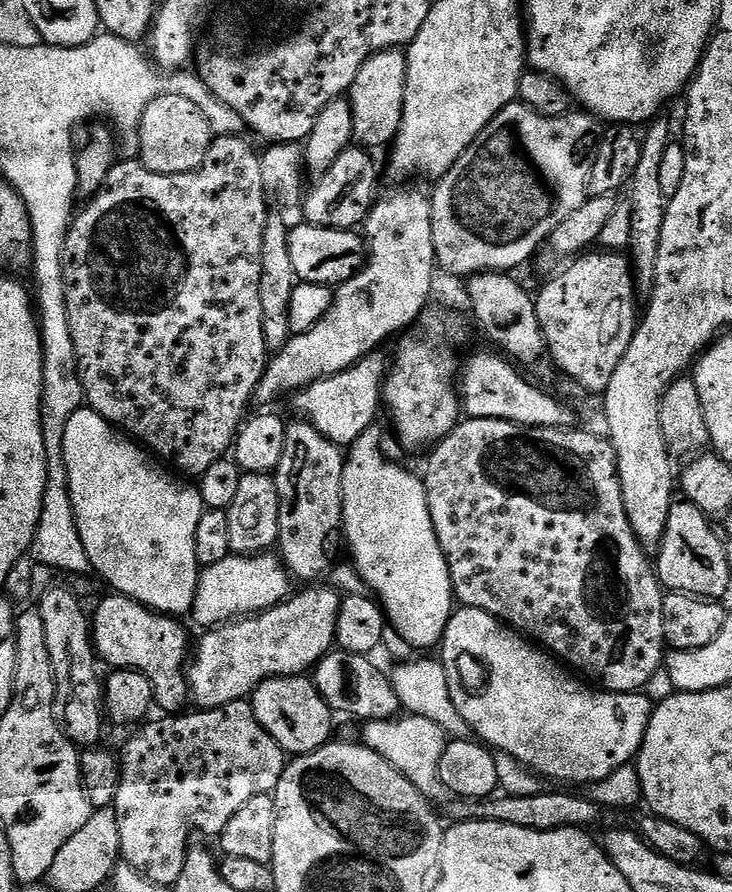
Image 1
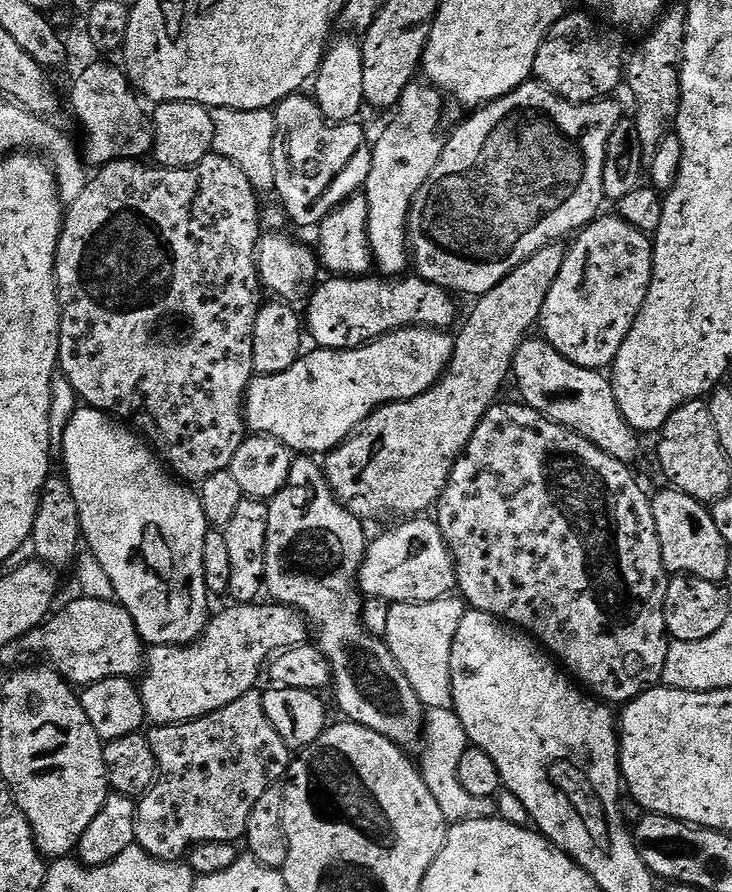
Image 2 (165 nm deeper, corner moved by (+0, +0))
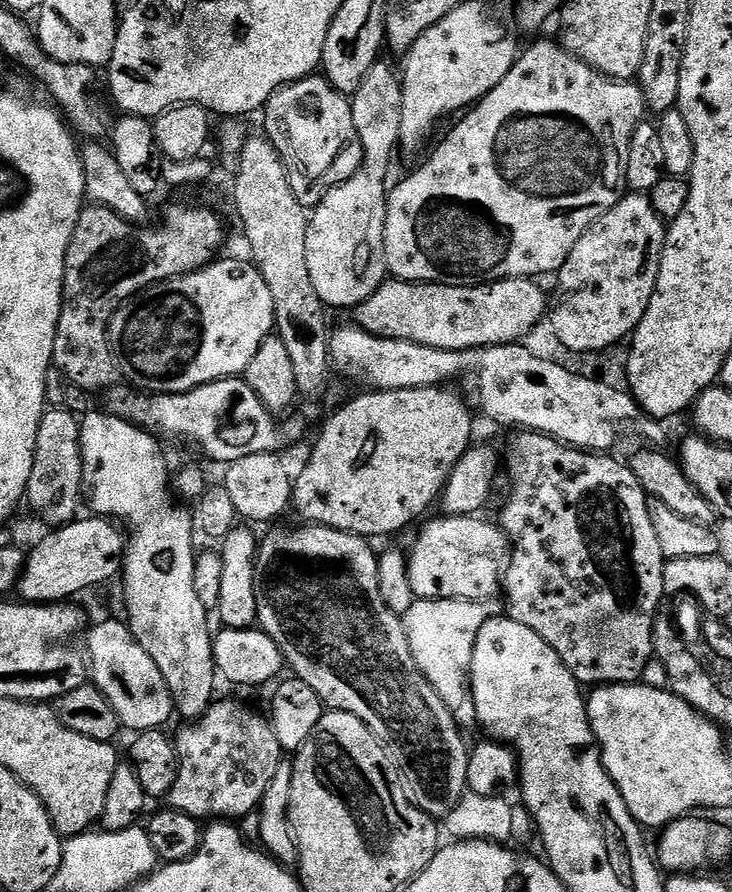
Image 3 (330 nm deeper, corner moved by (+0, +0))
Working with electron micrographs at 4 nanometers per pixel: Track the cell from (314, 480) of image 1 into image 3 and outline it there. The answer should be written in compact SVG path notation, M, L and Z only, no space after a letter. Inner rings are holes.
M299 526L300 528L284 528L281 532L272 532L268 537L261 539L256 554L256 597L258 598L258 614L256 619L259 627L282 650L287 667L293 668L295 679L306 682L314 694L318 694L329 709L337 712L349 712L358 717L362 723L375 734L377 740L385 748L391 750L390 755L404 781L404 789L414 806L422 810L426 815L433 818L445 818L451 811L457 808L460 800L469 791L468 786L468 758L470 755L470 744L464 741L460 728L456 725L457 718L454 712L447 708L442 698L435 692L434 686L423 676L414 654L411 653L410 642L407 641L404 622L386 606L386 602L380 593L378 586L378 566L380 565L377 553L372 553L372 548L367 539L355 536L353 532L339 532L333 528L322 528L319 526Z

